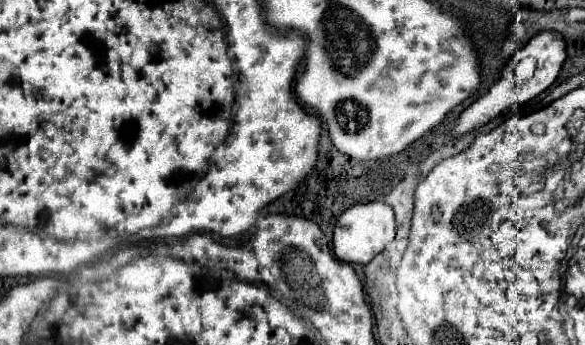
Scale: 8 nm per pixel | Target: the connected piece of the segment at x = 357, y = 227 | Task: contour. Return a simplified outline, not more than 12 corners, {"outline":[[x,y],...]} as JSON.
{"outline":[[355,203],[333,229],[339,261],[367,265],[395,239],[393,209]]}

